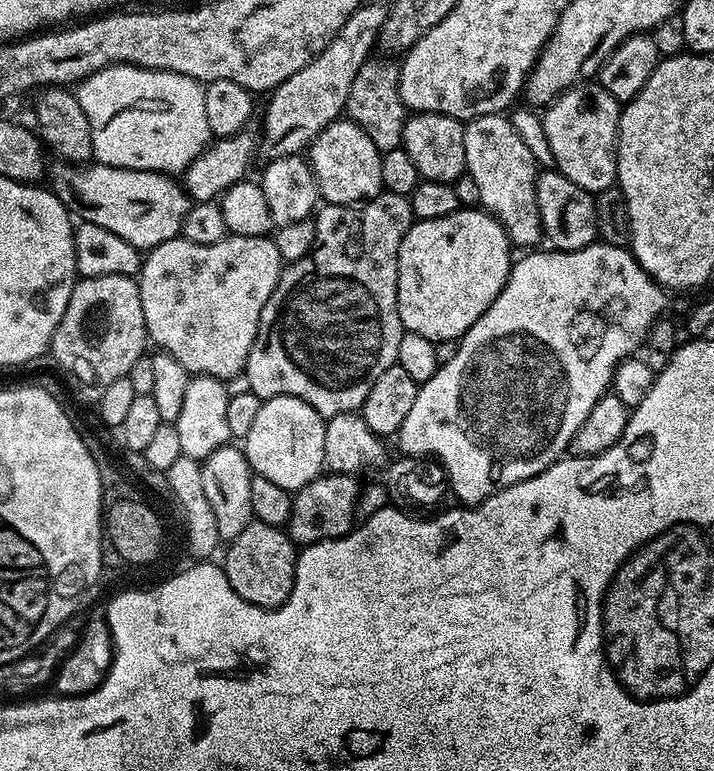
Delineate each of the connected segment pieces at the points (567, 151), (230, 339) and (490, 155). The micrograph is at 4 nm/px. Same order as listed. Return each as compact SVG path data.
M585 82L583 84L575 84L572 88L567 88L561 96L557 96L551 104L543 109L544 112L544 144L548 147L548 152L552 155L555 171L560 172L566 178L570 178L570 182L574 182L574 186L582 186L582 190L593 194L613 187L616 184L616 139L618 138L618 130L620 129L620 110L621 101L616 100L612 94L599 82Z
M226 235L214 246L198 246L198 242L175 236L172 240L147 249L143 257L138 283L142 298L142 314L148 338L159 351L178 358L192 376L213 376L225 382L243 373L254 338L258 334L258 322L274 286L278 286L282 261L278 246L271 235Z
M504 114L479 116L464 124L466 171L478 185L483 211L500 223L517 249L528 250L542 240L536 201L538 167L527 142L506 117Z

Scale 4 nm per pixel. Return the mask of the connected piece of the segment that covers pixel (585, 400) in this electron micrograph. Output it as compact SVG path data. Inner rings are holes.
M597 242L586 246L582 250L574 250L573 252L557 252L555 250L547 250L548 252L536 252L540 250L532 250L524 256L515 261L512 265L512 273L509 274L508 280L504 283L504 289L498 294L498 298L494 298L494 302L489 304L486 314L482 314L482 318L478 318L478 322L474 322L474 326L470 326L470 330L466 330L466 334L459 339L457 346L457 353L450 362L441 364L440 368L434 374L434 378L430 378L425 384L419 385L417 390L417 398L414 401L414 406L410 406L410 414L406 414L406 422L402 422L398 433L398 441L400 440L401 453L404 456L414 456L417 458L424 458L431 454L438 461L441 468L448 476L448 487L451 495L456 496L461 505L464 506L475 506L483 502L486 498L490 498L498 490L502 490L506 486L511 484L517 484L522 482L526 478L534 478L534 474L538 474L542 470L546 470L549 466L558 459L561 459L568 451L568 443L570 438L574 438L574 430L578 430L578 426L582 426L582 422L586 422L586 414L590 414L590 410L594 410L594 402L598 402L598 398L602 398L612 386L612 379L616 373L616 367L620 364L621 360L627 360L639 349L640 345L643 344L644 340L648 336L648 331L652 329L653 324L657 320L661 319L665 315L664 307L668 304L669 293L665 289L661 288L655 280L650 278L650 274L646 274L646 270L642 270L642 266L636 260L635 256L632 255L631 251L627 247L619 248L613 244L605 244L603 242Z

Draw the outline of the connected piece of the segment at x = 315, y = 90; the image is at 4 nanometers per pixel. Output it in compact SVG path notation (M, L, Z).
M361 3L322 54L302 66L298 74L290 74L286 82L272 89L264 108L264 132L262 128L262 139L258 144L259 155L264 155L265 161L303 153L327 124L341 119L350 86L360 67L369 59L371 52L368 51L375 47L387 13L387 3Z

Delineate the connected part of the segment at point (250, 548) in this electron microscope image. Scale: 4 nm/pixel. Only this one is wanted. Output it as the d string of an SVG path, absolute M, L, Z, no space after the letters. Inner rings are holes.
M253 519L251 524L227 545L228 553L222 567L230 586L246 602L259 608L281 608L290 598L296 581L297 545L293 544L284 528L275 528Z

